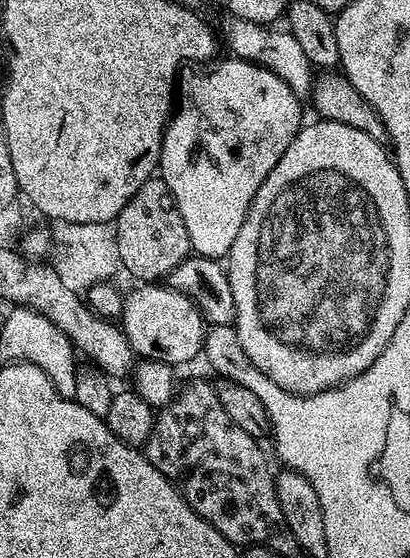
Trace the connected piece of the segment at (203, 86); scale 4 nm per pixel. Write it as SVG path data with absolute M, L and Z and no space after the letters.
M233 55L227 56L227 58L227 61L222 61L219 65L211 64L209 66L211 69L207 73L190 73L186 78L184 78L185 76L181 78L180 104L175 108L170 120L166 122L166 130L162 136L162 160L160 162L162 181L168 183L170 194L174 196L174 202L180 211L180 219L184 219L184 227L188 227L191 250L199 257L215 259L225 258L229 254L232 243L236 243L236 235L240 235L240 227L248 215L248 207L252 203L256 191L260 191L260 183L264 183L264 179L268 179L268 171L272 171L272 167L276 167L276 163L280 163L280 155L284 155L288 143L292 143L292 139L304 124L302 105L298 102L293 87L281 77L281 72L266 69L254 61L241 61L239 57Z

